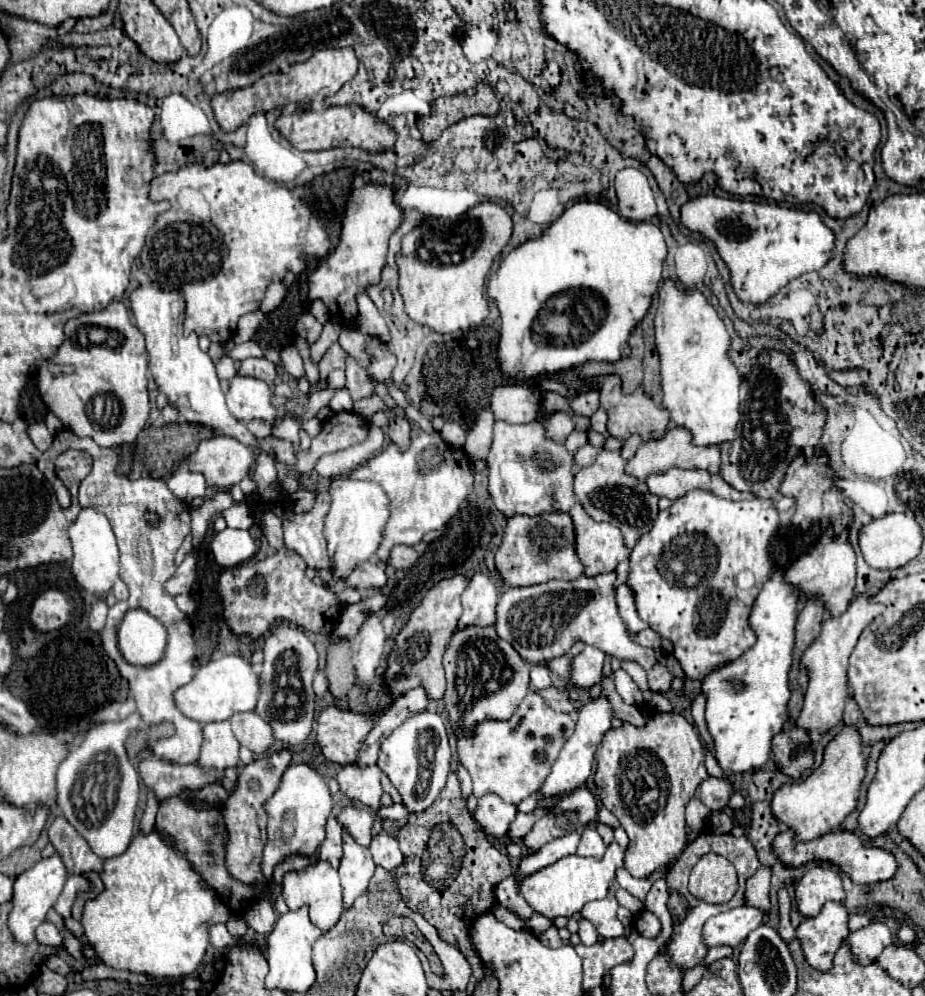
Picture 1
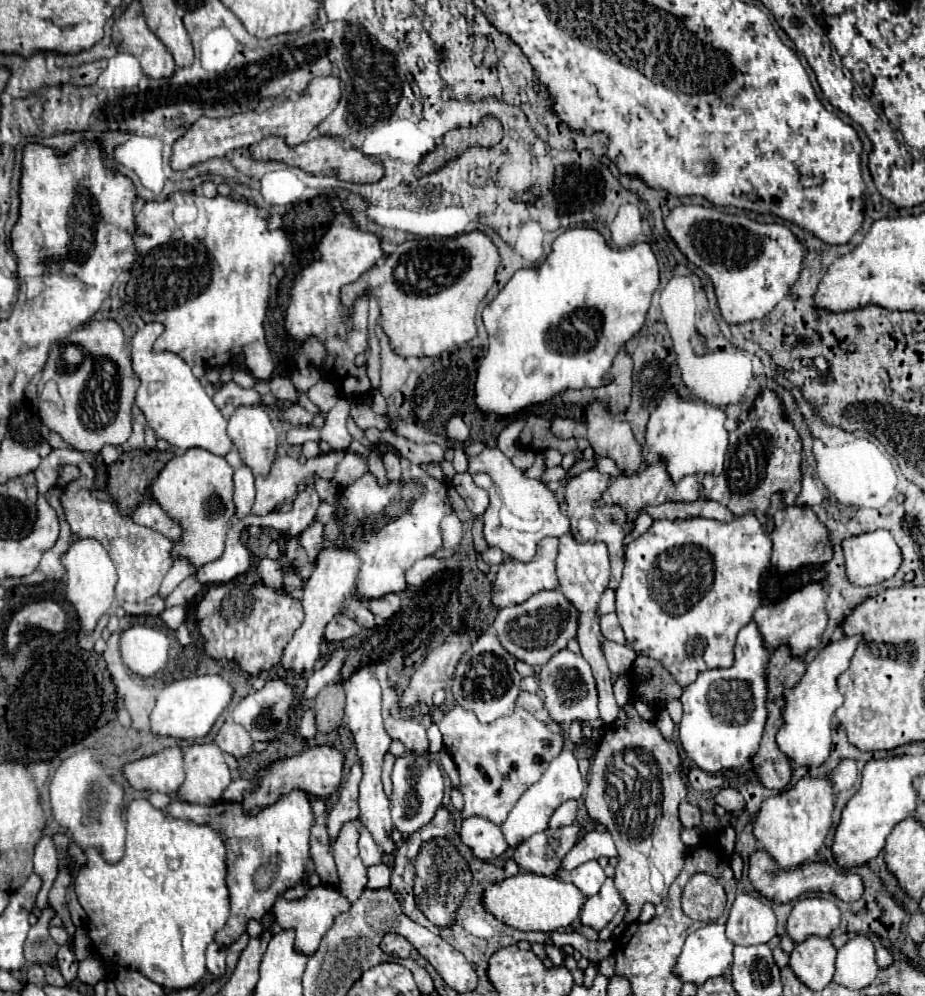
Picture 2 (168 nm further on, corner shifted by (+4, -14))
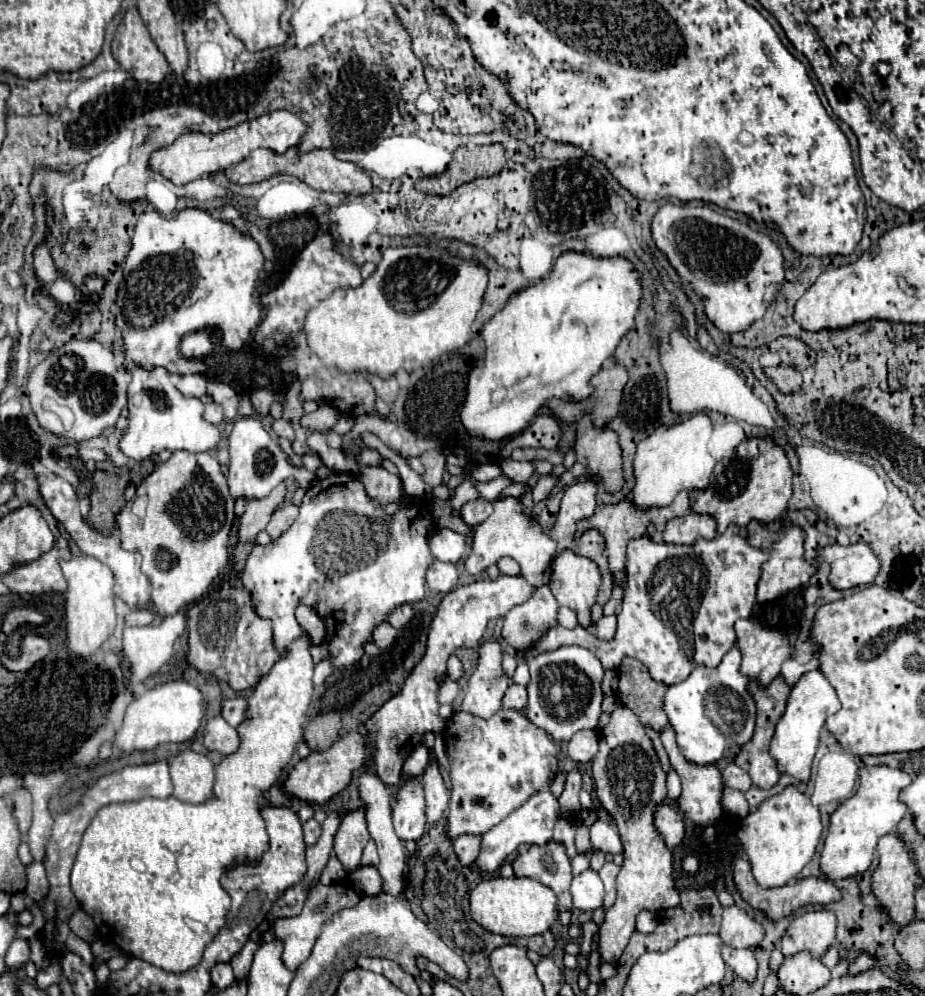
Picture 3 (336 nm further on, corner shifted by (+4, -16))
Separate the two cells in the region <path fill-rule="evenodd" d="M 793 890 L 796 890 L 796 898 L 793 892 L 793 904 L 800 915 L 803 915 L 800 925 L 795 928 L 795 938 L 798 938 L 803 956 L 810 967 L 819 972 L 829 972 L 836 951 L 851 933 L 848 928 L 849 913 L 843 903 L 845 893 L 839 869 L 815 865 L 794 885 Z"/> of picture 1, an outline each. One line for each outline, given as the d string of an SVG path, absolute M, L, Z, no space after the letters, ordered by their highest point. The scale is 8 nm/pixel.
M815 865L794 885L793 904L803 917L818 915L828 901L843 902L845 893L839 869Z
M828 901L818 915L803 917L795 928L803 956L814 970L832 969L836 951L851 933L848 920L849 913L843 902Z

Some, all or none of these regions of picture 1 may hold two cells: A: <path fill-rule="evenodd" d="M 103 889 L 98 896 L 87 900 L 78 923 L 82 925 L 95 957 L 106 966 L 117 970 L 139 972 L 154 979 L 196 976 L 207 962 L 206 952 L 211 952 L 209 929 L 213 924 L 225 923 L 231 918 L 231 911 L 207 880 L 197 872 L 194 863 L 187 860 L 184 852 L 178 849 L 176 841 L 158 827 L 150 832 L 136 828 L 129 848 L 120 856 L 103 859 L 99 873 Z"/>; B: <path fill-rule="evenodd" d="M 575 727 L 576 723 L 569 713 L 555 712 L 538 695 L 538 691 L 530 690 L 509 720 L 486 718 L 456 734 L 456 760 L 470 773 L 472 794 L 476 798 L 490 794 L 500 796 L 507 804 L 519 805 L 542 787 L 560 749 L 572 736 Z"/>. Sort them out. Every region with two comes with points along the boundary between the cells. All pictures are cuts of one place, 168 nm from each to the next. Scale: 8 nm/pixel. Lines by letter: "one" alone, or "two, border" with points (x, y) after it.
A: one
B: one

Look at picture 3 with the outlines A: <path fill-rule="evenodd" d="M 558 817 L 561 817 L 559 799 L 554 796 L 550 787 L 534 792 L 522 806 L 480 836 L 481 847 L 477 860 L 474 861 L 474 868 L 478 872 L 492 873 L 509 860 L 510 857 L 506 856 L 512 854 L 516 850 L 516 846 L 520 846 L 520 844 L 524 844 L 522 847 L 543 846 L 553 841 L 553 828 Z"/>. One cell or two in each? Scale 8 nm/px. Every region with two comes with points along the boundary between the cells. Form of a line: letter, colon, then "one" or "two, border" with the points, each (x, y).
A: one

